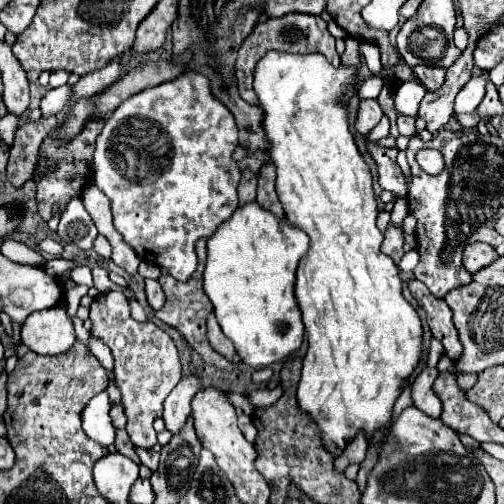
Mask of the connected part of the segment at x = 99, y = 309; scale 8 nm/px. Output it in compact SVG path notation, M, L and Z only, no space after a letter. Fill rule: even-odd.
M122 292L98 294L90 306L92 334L100 338L112 352L116 386L122 390L122 406L126 412L126 432L136 446L152 448L156 430L152 422L162 416L162 402L182 378L178 350L172 338L154 322L136 322L130 316L130 306Z

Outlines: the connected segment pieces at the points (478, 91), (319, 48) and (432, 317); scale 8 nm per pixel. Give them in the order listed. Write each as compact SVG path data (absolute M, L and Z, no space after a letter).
M470 78L470 82L458 92L456 96L456 106L454 112L456 114L464 114L464 112L474 112L478 108L478 104L482 102L486 90L484 90L484 78Z
M286 14L282 18L268 18L264 22L258 22L254 26L254 30L250 32L250 36L242 42L240 50L238 50L238 58L236 58L236 78L238 78L238 88L240 88L240 96L250 102L250 104L258 104L258 96L252 88L252 72L258 64L258 60L270 52L270 50L286 50L292 54L308 54L308 52L320 52L324 54L330 64L338 66L340 64L340 56L334 48L334 36L330 36L330 32L326 30L326 22L320 16L312 16L312 14Z
M418 280L410 282L410 290L412 290L412 296L418 300L418 304L428 314L428 326L430 326L432 336L444 344L446 354L450 356L450 360L458 360L462 356L462 344L460 344L458 332L452 324L450 306L444 300L434 298L430 294L430 290Z

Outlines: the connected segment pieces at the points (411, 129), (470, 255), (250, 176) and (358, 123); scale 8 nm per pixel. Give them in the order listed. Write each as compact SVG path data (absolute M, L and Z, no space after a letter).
M399 115L397 118L398 132L404 136L414 136L416 134L416 117L404 117Z
M476 242L476 244L470 244L470 246L464 250L462 264L468 268L470 274L474 274L474 272L478 272L480 268L492 264L496 258L498 258L498 254L494 252L494 248L490 248L490 244Z
M250 170L242 172L242 180L238 186L238 198L240 198L240 204L256 200L256 174L254 172Z
M362 100L356 120L354 120L354 128L358 134L366 136L380 122L380 118L382 118L382 110L380 110L378 102L376 100Z

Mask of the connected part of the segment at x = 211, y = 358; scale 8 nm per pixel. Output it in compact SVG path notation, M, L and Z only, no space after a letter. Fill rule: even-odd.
M204 244L204 246L198 246L198 256L200 256L200 260L198 260L198 270L192 274L190 280L178 282L178 280L174 280L174 278L168 276L168 274L162 274L162 276L160 276L158 282L162 284L162 288L164 288L164 292L166 292L166 304L164 304L164 308L160 308L160 310L156 312L156 316L158 316L162 322L174 326L174 328L188 340L188 344L202 356L204 362L228 370L228 368L232 368L234 364L228 362L222 354L214 352L214 350L210 348L210 344L208 344L208 338L206 338L206 318L208 318L208 314L210 314L210 310L212 310L212 304L210 304L208 296L202 292L202 272L204 272L204 262L206 262L206 244Z

